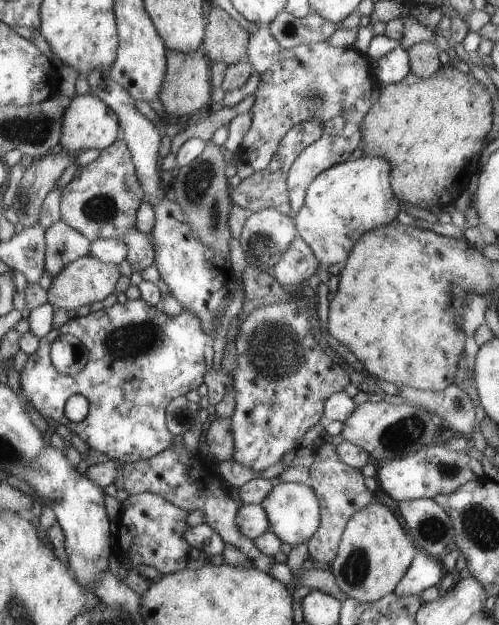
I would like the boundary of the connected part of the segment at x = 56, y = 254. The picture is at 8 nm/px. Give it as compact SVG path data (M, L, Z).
M58 219L48 226L46 272L53 278L67 263L88 255L91 241Z

